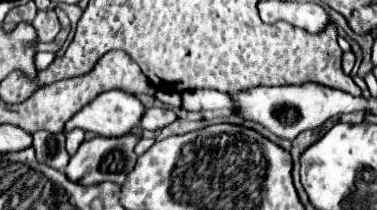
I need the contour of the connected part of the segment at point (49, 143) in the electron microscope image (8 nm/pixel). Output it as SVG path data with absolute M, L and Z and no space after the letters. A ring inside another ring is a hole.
M39 131L33 135L33 147L37 151L37 161L47 163L59 171L65 169L69 155L65 151L65 135L53 135L47 131Z

